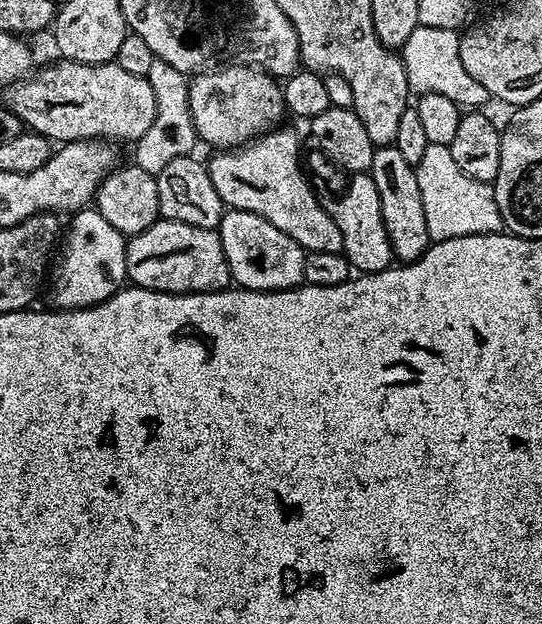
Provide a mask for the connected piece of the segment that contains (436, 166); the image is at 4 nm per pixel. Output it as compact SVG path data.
M428 145L415 168L418 192L422 192L422 212L426 212L426 228L432 242L447 242L458 236L499 234L505 229L498 212L495 189L489 183L479 182L461 172L458 164L454 164L449 147Z

